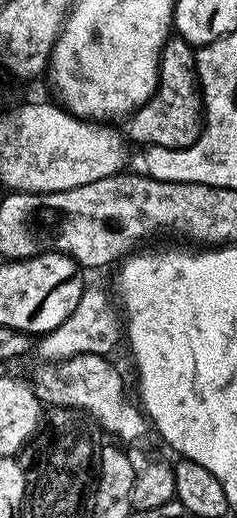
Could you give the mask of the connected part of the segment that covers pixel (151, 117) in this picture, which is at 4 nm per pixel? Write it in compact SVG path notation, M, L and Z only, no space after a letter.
M181 38L167 40L159 59L159 83L155 86L151 100L144 107L138 107L126 120L125 135L132 144L188 147L197 141L205 122L205 100L199 89L199 75L195 71L195 52L196 48Z

